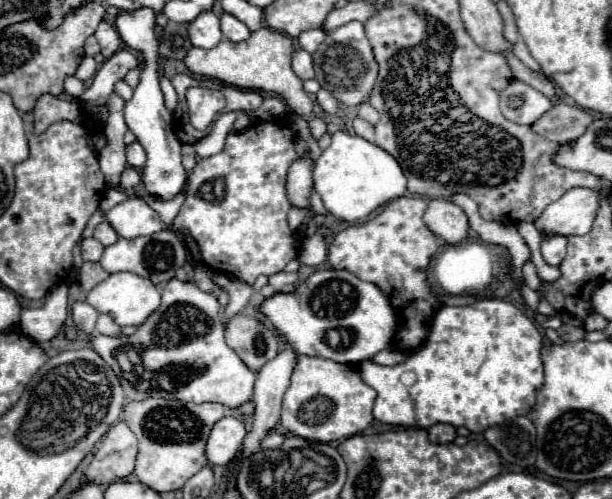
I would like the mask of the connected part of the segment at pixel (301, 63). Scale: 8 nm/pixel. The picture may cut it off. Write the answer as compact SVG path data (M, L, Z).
M296 50L294 58L292 58L292 68L296 72L296 76L300 76L300 80L310 80L314 78L314 70L312 70L312 56L306 50Z

